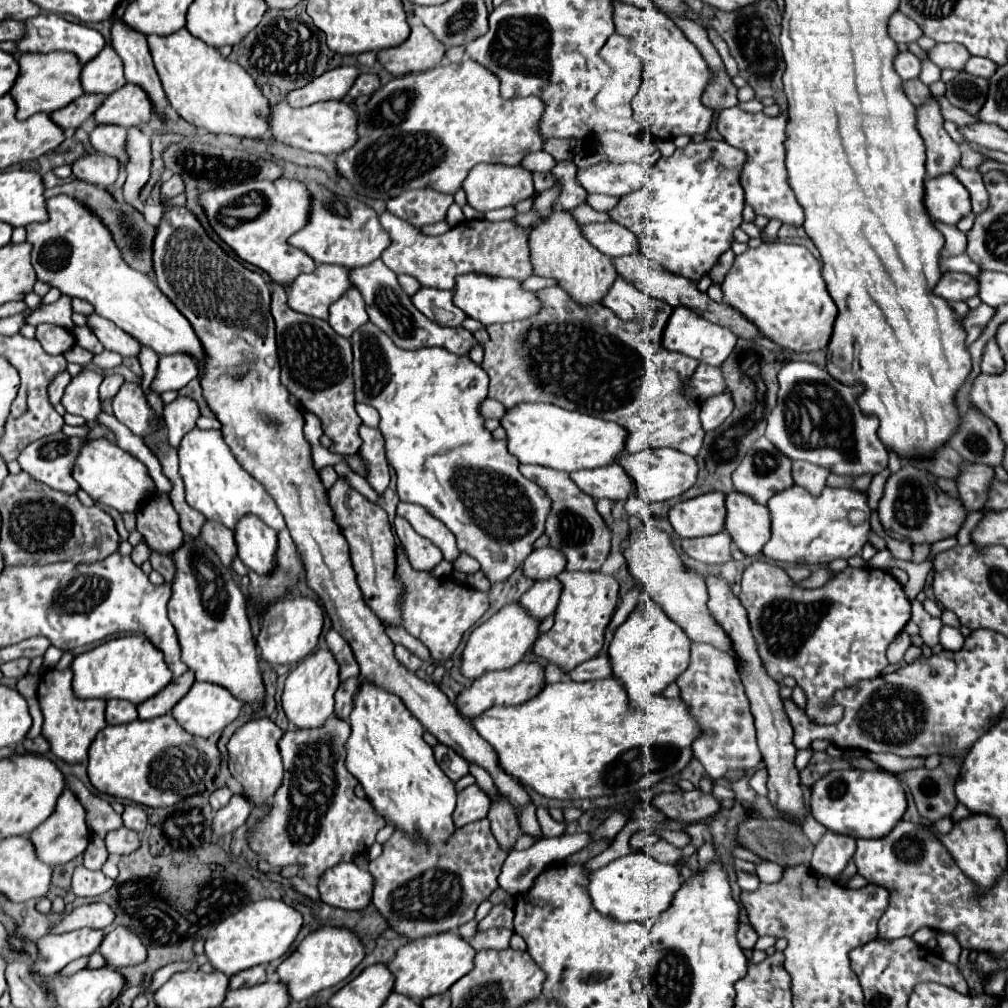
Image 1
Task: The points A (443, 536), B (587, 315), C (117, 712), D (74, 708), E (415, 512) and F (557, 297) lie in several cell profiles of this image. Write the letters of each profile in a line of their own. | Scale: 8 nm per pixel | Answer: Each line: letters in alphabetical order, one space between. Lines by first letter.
A E
B F
C
D

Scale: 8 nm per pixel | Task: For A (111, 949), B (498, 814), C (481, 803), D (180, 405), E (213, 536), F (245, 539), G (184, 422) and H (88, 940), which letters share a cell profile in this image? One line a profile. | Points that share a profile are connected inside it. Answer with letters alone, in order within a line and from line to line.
A
B
C
D G
E
F
H

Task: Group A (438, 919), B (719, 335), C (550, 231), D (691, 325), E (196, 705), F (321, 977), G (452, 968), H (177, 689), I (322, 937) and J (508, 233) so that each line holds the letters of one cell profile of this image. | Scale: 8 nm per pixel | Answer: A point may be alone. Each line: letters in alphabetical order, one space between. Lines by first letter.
A
B D
C
E
F I
G
H
J

